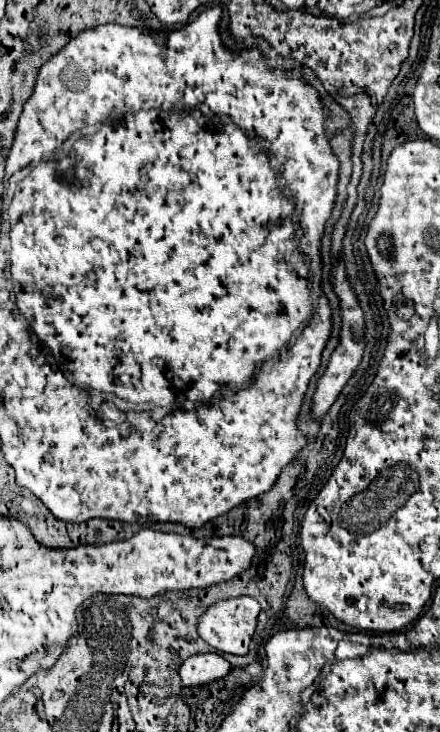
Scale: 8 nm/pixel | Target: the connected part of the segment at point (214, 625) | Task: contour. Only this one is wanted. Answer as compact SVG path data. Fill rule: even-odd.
M233 598L233 600L221 600L219 604L211 606L201 618L199 618L199 636L213 646L217 652L227 652L227 654L237 654L237 656L245 656L249 652L249 644L251 638L257 630L257 618L259 618L261 606L257 600L253 598Z

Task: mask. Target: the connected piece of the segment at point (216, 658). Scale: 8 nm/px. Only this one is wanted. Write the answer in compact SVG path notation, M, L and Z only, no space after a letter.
M197 654L181 664L179 676L185 688L195 688L225 678L229 670L231 670L229 662L223 660L219 654Z

